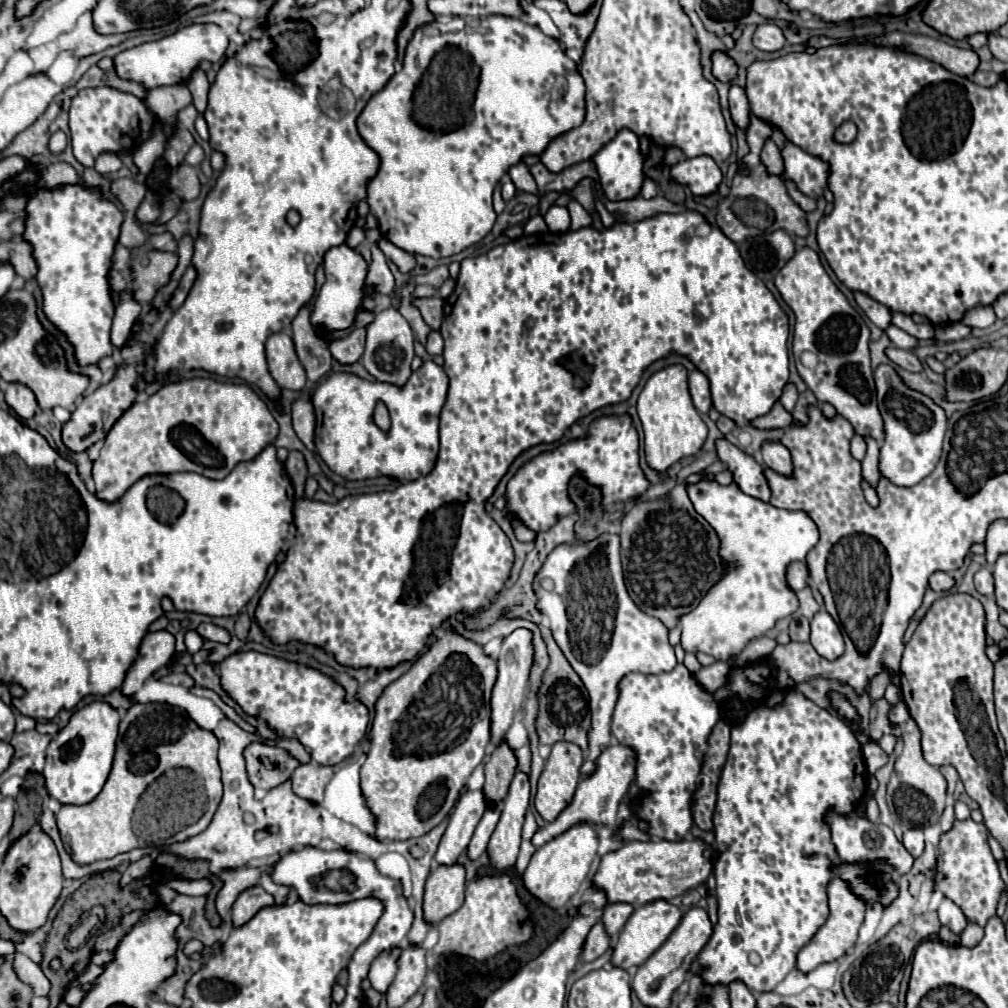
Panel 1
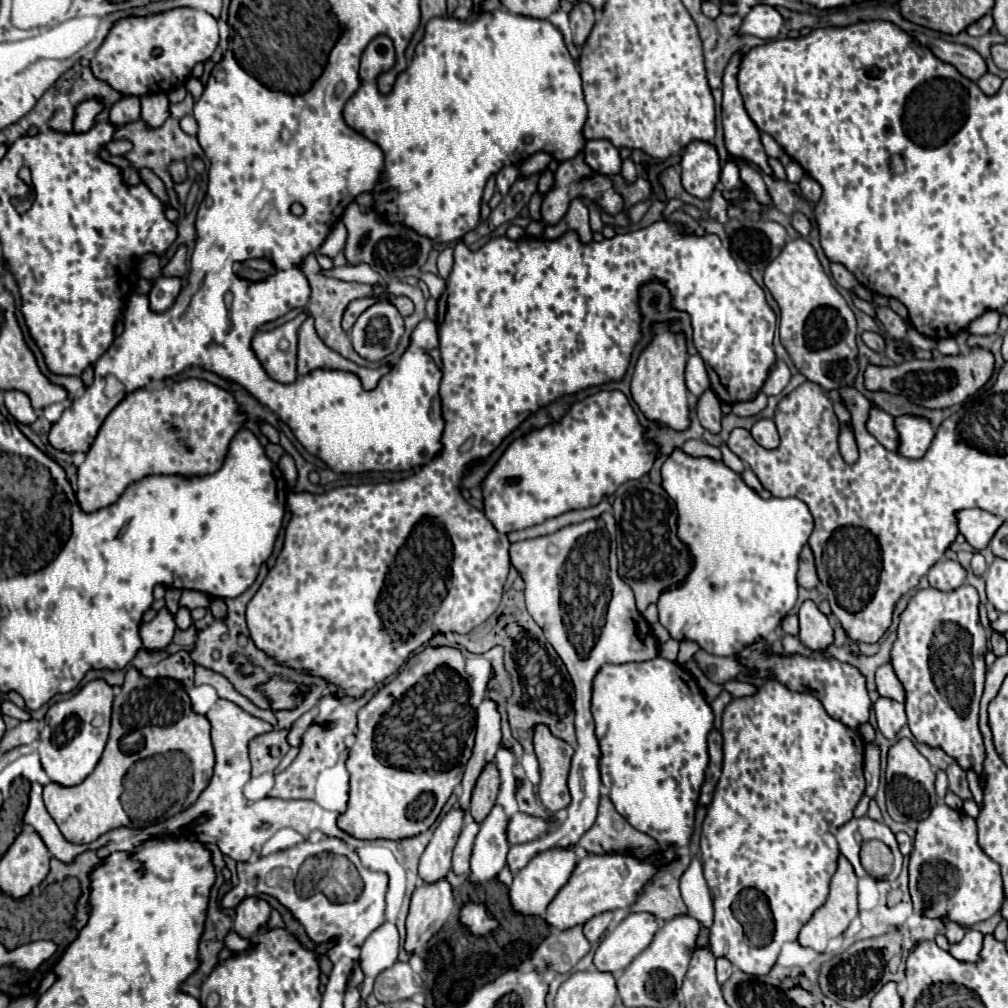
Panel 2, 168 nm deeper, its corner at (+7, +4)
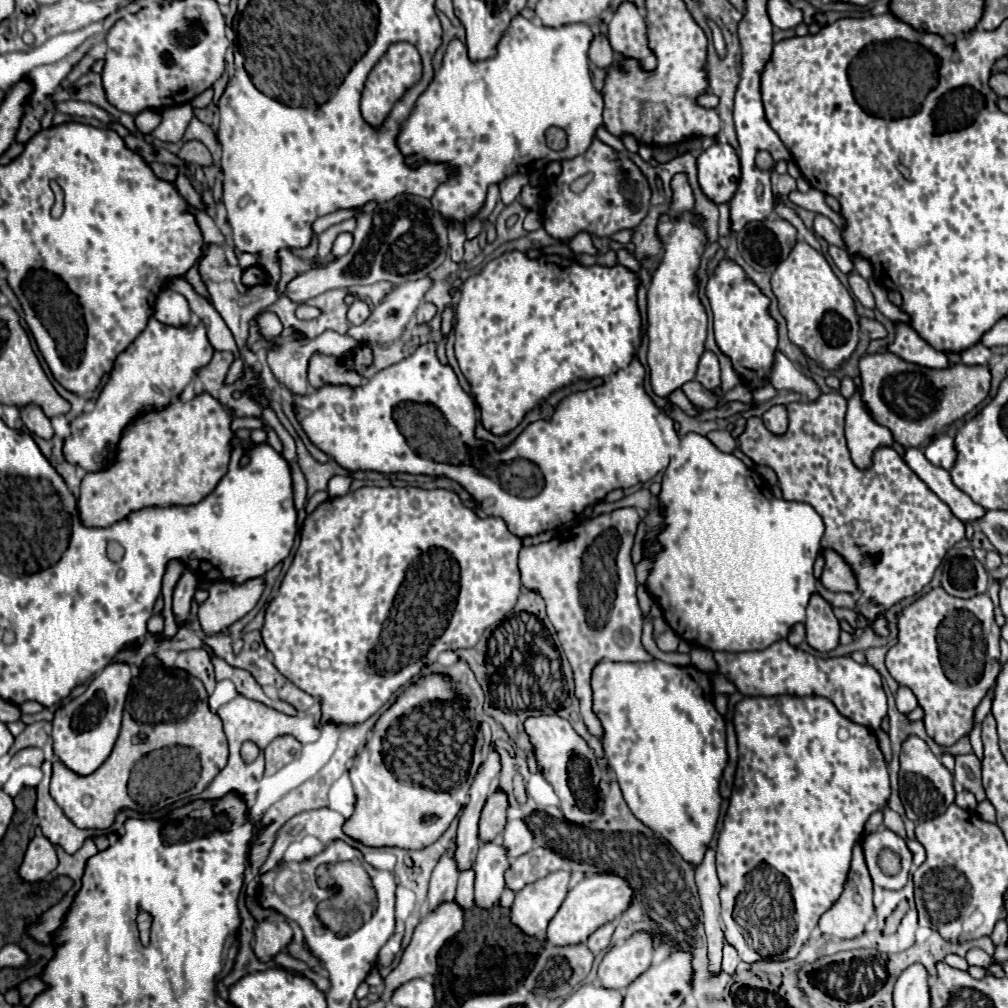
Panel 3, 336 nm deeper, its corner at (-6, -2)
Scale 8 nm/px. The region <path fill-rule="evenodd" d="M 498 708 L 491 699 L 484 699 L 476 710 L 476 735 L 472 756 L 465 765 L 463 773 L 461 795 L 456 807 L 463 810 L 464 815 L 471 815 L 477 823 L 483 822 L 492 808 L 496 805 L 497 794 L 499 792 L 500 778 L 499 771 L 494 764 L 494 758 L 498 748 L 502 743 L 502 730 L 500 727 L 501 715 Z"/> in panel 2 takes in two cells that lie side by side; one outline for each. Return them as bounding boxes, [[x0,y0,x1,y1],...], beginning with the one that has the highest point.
[[456,699,502,815],[468,761,500,823]]

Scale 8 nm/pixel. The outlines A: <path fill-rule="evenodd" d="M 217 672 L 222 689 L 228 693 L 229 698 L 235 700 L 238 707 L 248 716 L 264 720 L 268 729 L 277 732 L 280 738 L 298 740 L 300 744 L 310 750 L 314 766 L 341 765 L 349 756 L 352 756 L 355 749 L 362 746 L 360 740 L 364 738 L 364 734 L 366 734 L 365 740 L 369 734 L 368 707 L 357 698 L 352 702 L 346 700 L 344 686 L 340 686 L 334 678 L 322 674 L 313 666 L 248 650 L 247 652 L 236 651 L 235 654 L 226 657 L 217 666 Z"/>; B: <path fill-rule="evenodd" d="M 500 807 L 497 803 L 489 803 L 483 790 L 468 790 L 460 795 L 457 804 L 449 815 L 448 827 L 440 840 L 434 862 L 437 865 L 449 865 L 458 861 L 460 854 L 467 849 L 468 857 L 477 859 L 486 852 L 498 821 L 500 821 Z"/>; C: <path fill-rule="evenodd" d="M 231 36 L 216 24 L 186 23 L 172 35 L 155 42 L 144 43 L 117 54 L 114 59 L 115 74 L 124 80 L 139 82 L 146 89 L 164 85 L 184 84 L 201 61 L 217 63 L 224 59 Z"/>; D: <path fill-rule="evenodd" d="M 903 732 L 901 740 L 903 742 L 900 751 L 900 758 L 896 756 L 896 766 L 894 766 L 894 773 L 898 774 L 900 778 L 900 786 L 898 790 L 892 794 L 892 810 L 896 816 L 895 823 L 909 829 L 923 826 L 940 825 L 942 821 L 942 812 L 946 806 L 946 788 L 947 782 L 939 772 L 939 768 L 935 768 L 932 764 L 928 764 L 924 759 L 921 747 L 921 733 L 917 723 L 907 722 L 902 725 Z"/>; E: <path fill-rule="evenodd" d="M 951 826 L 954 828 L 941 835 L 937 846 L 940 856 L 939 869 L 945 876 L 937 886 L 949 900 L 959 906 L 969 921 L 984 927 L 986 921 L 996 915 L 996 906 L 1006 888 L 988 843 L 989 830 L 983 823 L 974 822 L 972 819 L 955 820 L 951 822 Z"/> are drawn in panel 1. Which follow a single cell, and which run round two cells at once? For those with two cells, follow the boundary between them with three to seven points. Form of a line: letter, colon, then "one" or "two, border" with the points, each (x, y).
A: one
B: two, border (489, 803), (475, 826), (467, 848)
C: one
D: one
E: one

